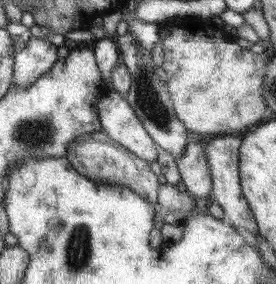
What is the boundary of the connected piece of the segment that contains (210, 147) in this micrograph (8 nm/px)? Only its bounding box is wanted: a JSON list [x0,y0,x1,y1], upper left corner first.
[203,135,259,238]

